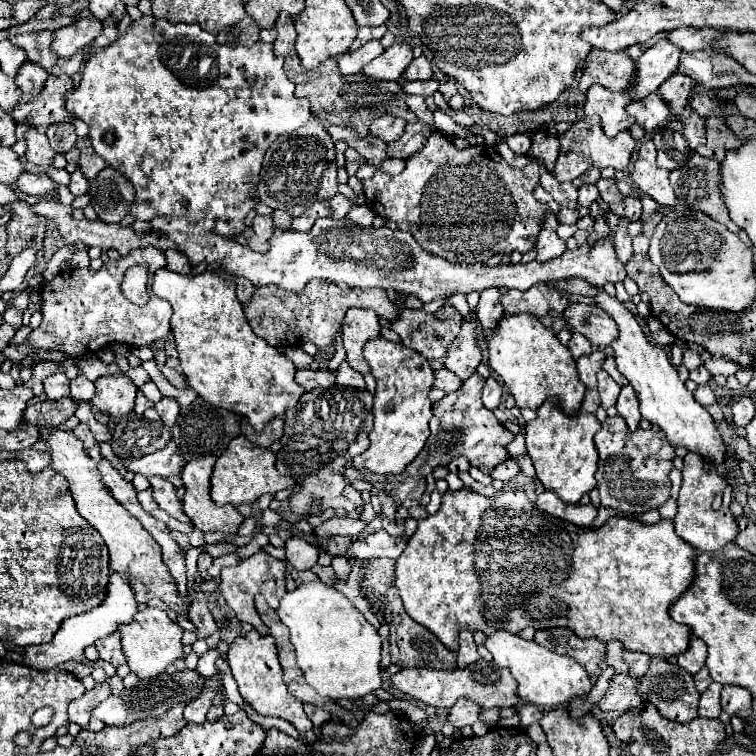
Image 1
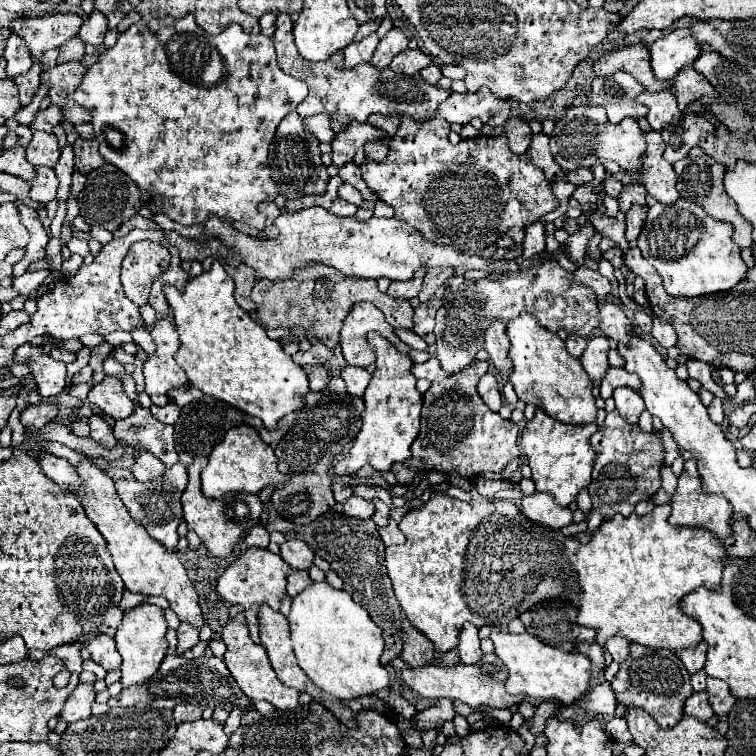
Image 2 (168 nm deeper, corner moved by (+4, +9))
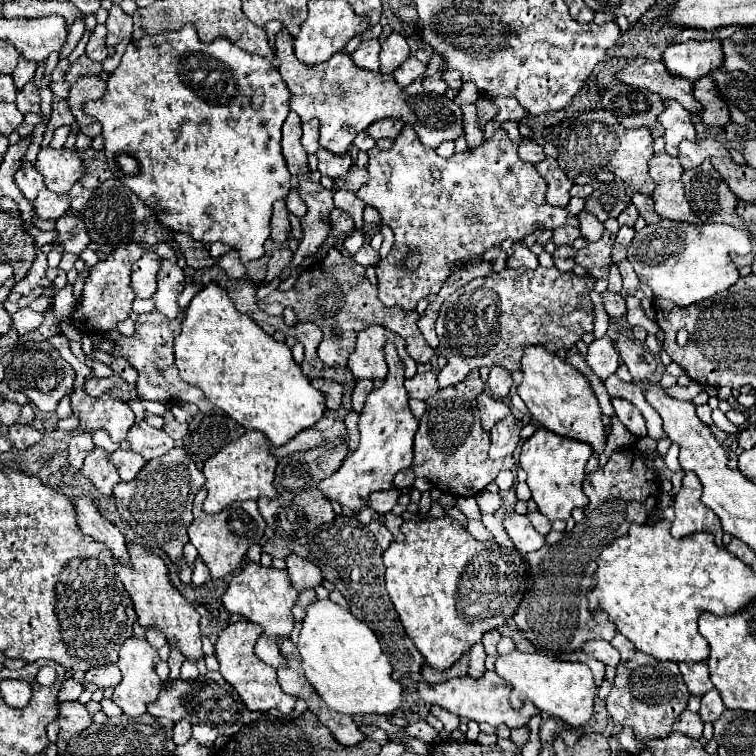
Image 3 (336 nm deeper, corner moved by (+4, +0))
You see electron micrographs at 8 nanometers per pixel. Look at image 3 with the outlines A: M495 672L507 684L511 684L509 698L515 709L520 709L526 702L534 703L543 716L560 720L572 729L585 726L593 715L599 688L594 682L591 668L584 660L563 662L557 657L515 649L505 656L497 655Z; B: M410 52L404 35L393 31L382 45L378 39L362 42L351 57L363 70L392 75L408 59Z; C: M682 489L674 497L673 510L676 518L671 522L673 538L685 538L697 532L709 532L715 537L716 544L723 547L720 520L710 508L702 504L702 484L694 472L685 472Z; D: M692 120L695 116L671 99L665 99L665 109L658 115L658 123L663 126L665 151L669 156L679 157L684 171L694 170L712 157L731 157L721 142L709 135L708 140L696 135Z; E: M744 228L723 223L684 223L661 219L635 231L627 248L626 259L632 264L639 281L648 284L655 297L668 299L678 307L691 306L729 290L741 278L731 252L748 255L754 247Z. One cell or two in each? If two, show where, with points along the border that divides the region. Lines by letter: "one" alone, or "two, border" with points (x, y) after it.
A: one
B: two, border (381, 45), (378, 52), (379, 71)
C: one
D: two, border (698, 136), (694, 141), (685, 139), (678, 146), (679, 156)
E: one

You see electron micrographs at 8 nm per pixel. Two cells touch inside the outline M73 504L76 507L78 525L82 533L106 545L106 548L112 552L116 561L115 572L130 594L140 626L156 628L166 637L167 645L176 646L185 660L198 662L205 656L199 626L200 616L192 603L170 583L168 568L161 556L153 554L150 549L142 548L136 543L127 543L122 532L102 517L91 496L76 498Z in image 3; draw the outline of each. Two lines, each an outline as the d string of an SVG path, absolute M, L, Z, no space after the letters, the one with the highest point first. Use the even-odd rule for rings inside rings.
M91 496L79 497L73 501L73 504L76 507L78 525L82 533L106 545L117 563L130 566L125 536L110 521L102 517L94 505L93 498Z
M127 543L129 561L131 565L115 563L115 572L130 598L134 603L134 610L137 614L137 621L142 628L156 628L162 632L167 640L167 645L176 646L184 659L196 663L204 657L202 647L200 616L192 603L182 596L170 583L168 568L161 556L153 554L150 549L142 548L136 543Z

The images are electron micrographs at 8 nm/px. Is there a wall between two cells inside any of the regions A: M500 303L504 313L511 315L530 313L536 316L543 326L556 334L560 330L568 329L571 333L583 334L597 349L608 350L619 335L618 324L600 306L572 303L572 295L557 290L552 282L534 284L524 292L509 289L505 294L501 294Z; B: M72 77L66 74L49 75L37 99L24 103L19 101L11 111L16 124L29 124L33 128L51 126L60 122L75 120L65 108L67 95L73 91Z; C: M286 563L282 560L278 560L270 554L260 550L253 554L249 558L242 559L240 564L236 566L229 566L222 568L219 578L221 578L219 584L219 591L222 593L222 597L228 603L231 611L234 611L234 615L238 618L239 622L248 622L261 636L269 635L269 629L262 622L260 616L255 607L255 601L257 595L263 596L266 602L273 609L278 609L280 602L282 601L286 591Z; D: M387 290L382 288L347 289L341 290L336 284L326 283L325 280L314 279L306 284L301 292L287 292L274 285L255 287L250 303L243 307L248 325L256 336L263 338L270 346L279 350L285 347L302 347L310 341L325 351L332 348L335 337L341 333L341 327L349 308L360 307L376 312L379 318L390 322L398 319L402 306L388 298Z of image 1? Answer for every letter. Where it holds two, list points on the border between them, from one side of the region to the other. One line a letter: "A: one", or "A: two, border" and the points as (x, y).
A: two, border (573, 303), (570, 303), (563, 311), (563, 318), (569, 328)
B: one
C: one
D: one

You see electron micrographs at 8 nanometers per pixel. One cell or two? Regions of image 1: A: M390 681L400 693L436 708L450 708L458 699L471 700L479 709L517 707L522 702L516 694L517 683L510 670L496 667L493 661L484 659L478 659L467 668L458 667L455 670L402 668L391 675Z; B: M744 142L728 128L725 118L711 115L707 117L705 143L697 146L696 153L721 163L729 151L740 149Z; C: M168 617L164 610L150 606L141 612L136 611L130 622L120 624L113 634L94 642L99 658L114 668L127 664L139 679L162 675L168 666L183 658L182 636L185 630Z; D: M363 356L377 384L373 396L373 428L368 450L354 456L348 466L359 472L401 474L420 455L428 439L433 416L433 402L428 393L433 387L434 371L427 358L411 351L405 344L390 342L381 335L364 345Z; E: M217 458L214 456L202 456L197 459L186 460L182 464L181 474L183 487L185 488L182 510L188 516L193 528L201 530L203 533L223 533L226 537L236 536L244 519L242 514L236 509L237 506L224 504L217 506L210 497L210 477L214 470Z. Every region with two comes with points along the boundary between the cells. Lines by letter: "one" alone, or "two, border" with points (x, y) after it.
A: one
B: one
C: two, border (117, 631), (120, 636), (122, 655), (127, 663)
D: one
E: one

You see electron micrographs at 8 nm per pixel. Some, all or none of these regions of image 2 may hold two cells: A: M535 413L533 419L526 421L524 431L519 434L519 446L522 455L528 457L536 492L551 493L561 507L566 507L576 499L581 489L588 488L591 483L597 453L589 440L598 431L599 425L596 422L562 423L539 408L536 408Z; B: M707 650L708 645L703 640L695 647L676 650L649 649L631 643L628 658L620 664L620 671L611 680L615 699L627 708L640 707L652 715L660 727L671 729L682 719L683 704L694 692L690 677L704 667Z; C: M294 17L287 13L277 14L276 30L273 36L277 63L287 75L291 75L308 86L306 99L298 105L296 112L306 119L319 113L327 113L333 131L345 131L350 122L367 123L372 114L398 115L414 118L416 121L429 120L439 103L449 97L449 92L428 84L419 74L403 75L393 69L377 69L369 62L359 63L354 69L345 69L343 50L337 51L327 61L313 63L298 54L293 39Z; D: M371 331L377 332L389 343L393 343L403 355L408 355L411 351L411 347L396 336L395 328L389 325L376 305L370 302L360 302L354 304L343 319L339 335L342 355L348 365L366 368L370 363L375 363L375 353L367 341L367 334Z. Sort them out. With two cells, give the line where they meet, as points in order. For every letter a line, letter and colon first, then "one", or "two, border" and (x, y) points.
A: one
B: two, border (675, 650), (675, 654), (690, 675)
C: one
D: one

